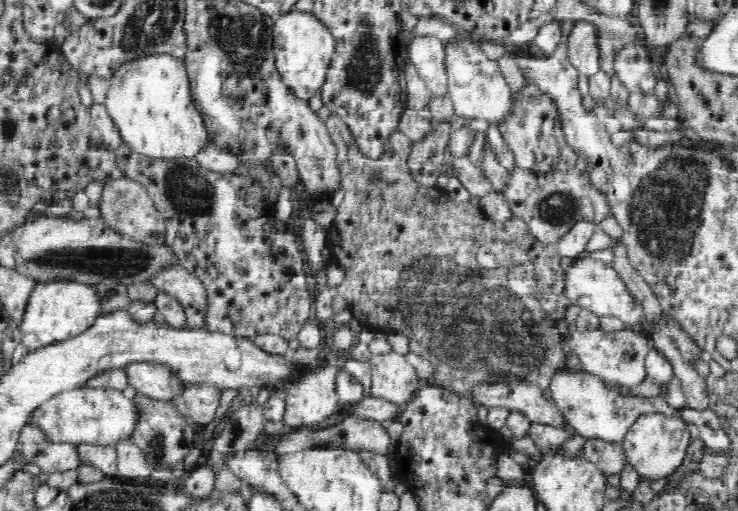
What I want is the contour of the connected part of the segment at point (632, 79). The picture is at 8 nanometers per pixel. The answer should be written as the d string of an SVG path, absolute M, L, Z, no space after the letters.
M640 41L623 46L616 54L613 69L616 78L629 92L655 92L656 75L650 67L648 48Z

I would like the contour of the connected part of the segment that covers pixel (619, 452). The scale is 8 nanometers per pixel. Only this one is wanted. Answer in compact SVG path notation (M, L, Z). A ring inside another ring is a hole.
M588 439L583 444L580 454L598 466L606 476L620 473L627 462L621 443L609 443L598 439Z

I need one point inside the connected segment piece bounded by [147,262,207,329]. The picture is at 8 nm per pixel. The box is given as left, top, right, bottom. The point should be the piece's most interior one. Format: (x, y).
(185, 287)

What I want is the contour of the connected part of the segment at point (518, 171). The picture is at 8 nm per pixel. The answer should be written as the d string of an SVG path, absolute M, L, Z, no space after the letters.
M515 166L511 170L510 182L504 188L502 196L514 216L519 217L529 230L532 237L544 245L554 245L564 237L572 226L582 218L594 221L596 226L612 214L607 197L590 184L590 175L578 169L566 171L536 172Z

